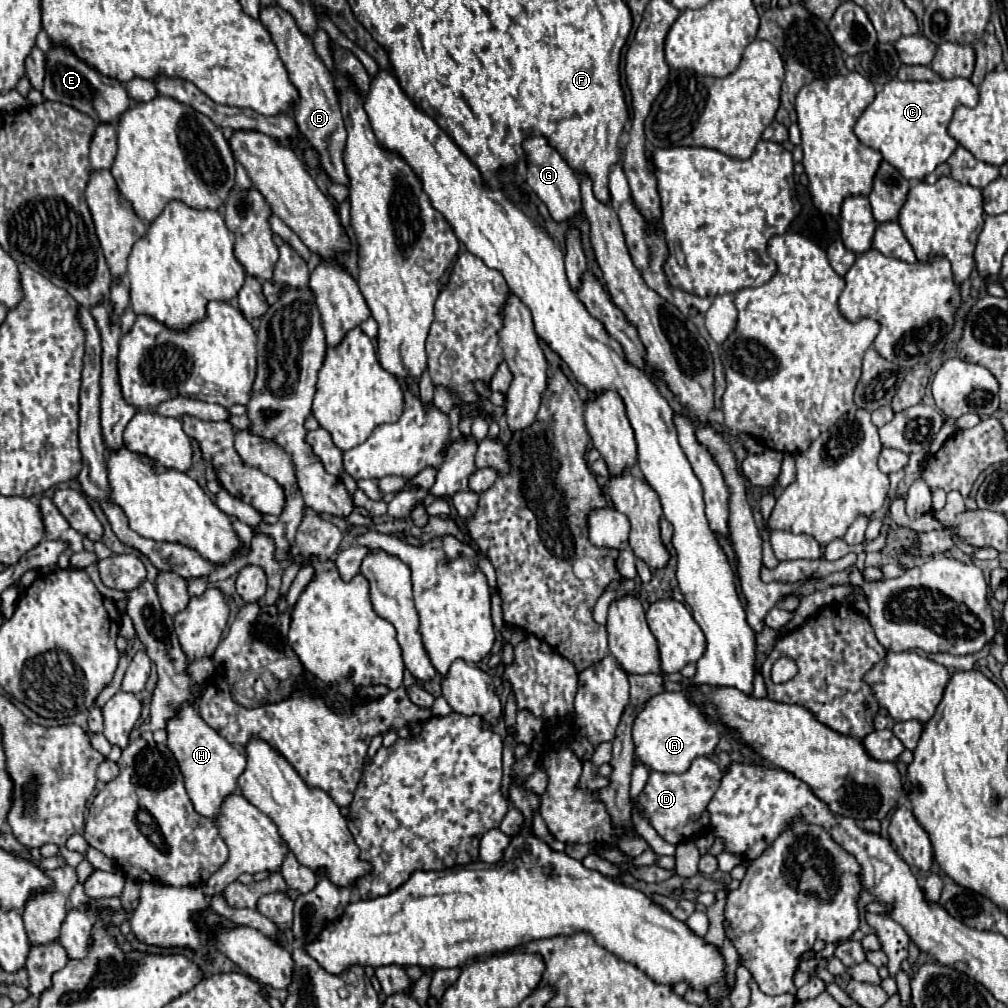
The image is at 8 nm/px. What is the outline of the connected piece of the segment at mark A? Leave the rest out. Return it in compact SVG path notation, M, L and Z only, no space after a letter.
M662 691L650 697L632 723L636 757L652 771L684 773L696 757L710 755L720 739L720 729L682 693Z

